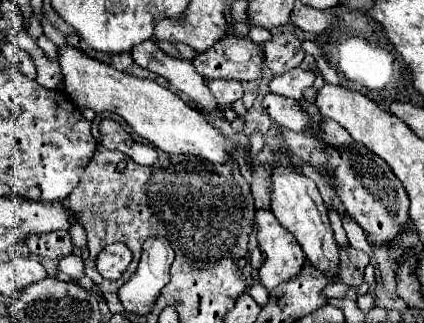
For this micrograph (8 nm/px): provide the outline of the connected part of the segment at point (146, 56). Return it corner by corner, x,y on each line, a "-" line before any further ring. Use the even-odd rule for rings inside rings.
152,40
142,42
140,46
134,46
130,54
138,66
166,78
180,92
184,92
188,98
192,98
202,110
210,112
212,116
223,118
223,111
219,110
217,102
212,102
210,90
208,90
206,82
196,74
192,62
184,62
184,60
164,54
158,48
158,44

